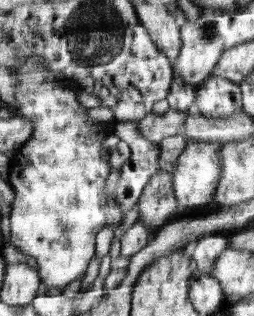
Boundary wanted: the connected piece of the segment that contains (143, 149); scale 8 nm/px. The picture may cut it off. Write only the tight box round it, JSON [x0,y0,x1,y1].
[115,121,161,212]

